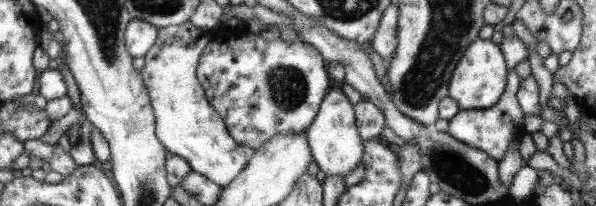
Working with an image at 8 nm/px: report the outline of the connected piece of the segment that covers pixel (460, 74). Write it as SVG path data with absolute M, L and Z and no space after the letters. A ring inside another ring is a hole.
M477 38L463 54L458 69L450 79L449 97L457 102L460 109L489 109L501 101L505 87L507 67L501 49L490 40Z

